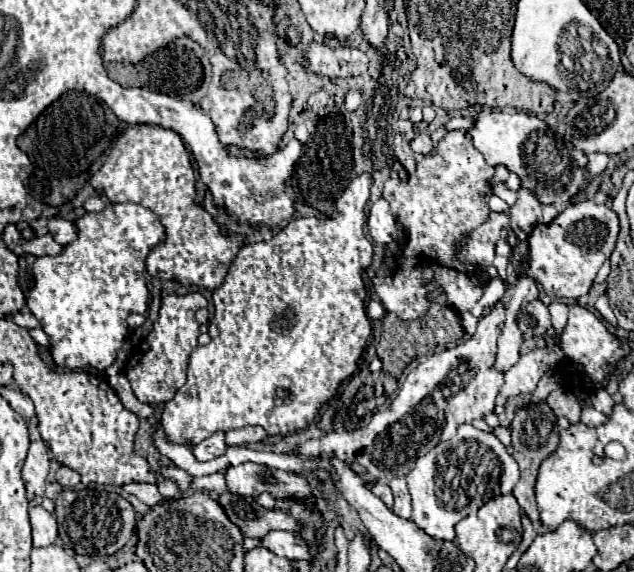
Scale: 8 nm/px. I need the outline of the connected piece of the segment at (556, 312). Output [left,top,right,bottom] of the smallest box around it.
[548,300,568,334]

